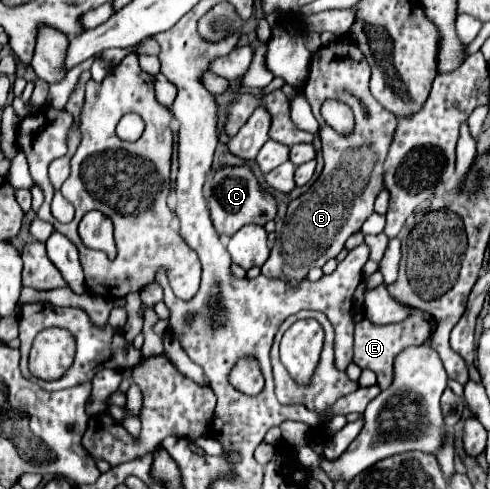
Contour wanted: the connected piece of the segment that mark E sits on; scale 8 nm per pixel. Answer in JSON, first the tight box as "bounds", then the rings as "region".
{"bounds":[354,317,430,389],"region":[[[406,317],[402,323],[392,323],[386,327],[378,327],[370,323],[368,319],[362,319],[356,325],[354,331],[354,363],[358,363],[362,369],[372,369],[378,375],[378,387],[386,389],[392,383],[394,377],[394,359],[400,351],[412,345],[424,345],[430,337],[430,323],[422,317]]]}

